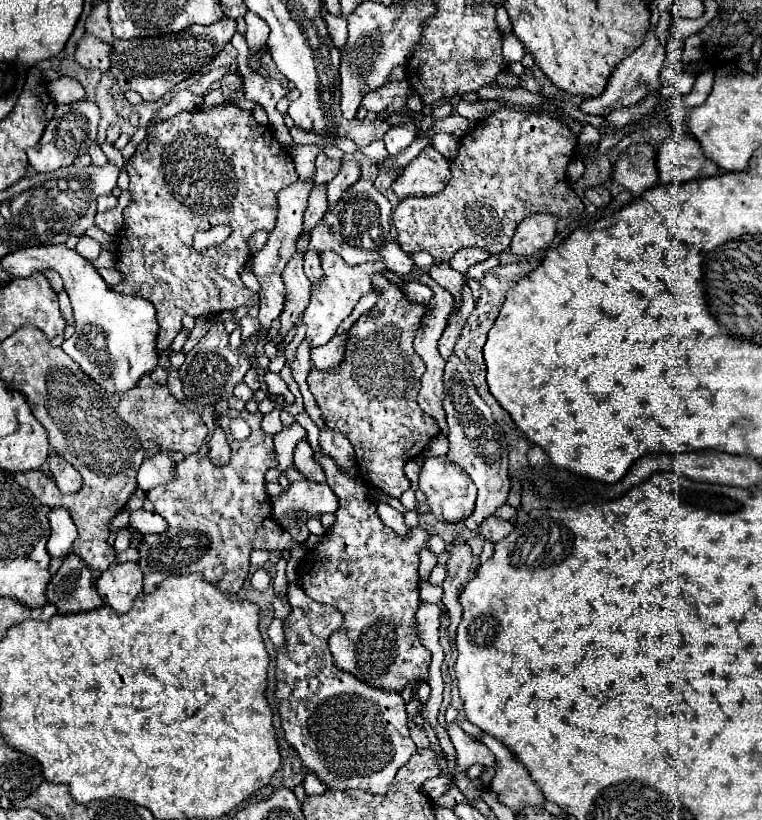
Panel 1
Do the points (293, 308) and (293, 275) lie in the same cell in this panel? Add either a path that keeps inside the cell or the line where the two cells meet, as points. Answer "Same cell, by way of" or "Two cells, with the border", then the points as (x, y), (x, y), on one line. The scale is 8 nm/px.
Same cell, by way of (297, 292)

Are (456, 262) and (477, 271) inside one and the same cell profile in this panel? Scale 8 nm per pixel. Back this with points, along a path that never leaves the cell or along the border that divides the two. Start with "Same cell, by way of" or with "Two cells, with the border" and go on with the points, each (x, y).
Two cells, with the border (465, 274), (468, 271), (469, 267), (472, 267), (474, 264), (483, 262), (484, 260), (487, 260), (491, 255)

